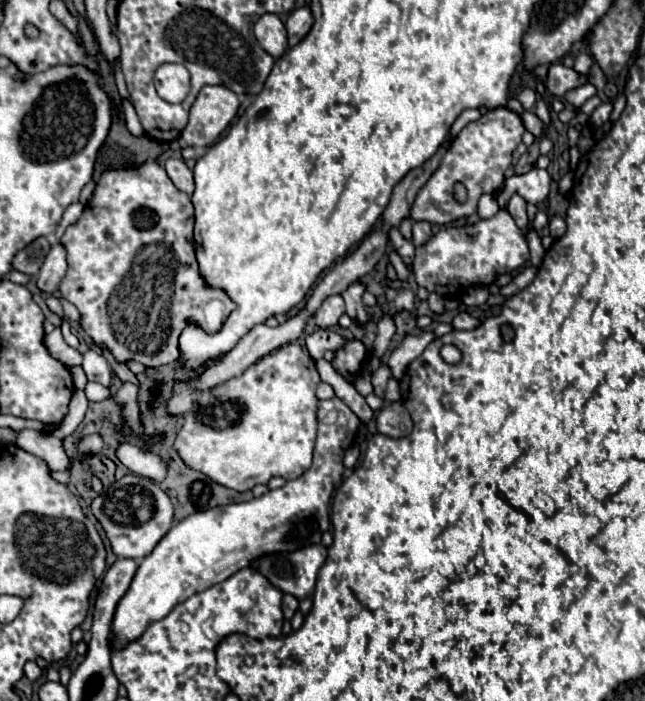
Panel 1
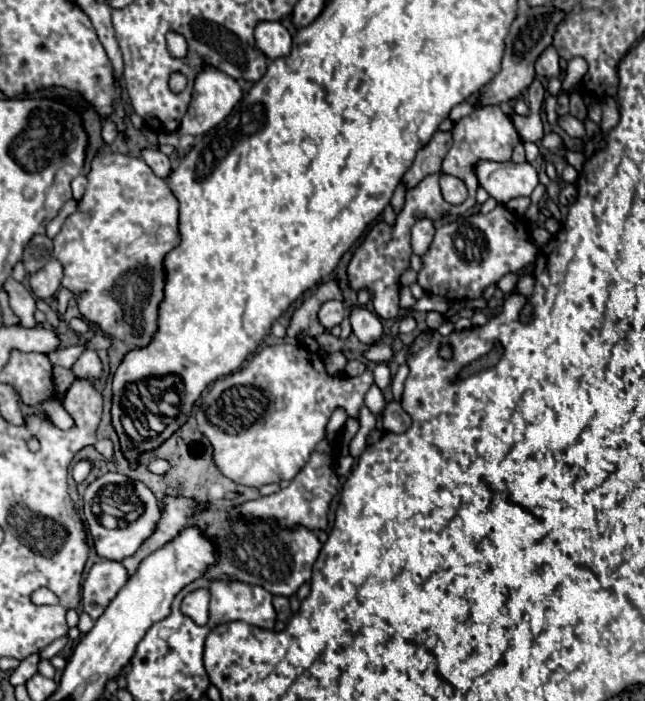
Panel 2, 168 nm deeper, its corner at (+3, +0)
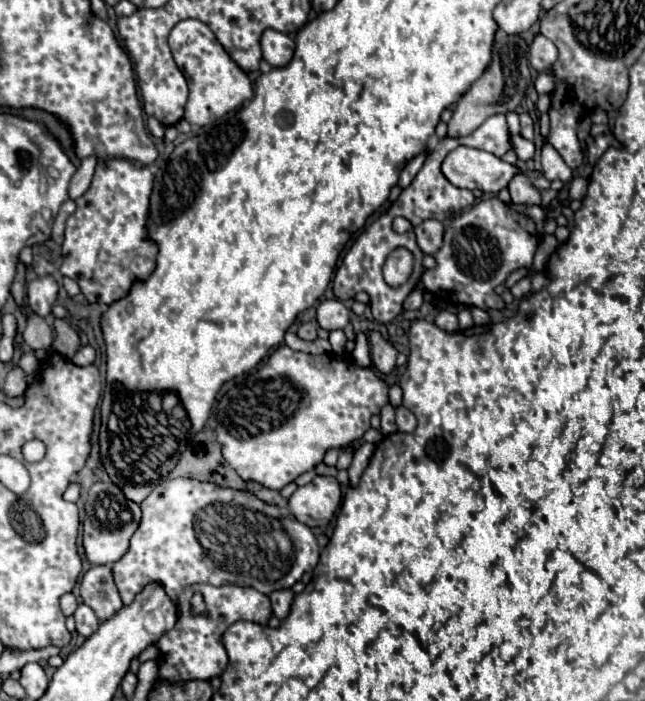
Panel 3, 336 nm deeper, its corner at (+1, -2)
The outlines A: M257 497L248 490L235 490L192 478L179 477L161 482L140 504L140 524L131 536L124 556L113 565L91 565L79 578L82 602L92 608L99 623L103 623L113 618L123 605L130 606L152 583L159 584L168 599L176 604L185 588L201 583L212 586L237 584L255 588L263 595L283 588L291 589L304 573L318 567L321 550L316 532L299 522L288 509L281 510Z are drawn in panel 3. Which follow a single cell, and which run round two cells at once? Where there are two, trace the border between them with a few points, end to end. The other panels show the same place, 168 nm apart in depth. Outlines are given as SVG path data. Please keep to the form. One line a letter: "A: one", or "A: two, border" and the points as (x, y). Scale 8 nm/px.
A: two, border (110, 565), (114, 586), (124, 604)

